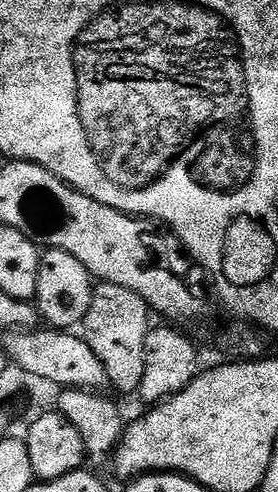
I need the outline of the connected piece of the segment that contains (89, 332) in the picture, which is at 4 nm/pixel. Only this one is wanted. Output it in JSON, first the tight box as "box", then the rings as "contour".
{"box":[81,282,153,395],"contour":[[[99,282],[81,323],[81,337],[93,348],[97,360],[105,367],[105,376],[111,381],[110,389],[134,395],[145,372],[145,336],[153,325],[152,311],[129,288],[117,288],[117,284]]]}

